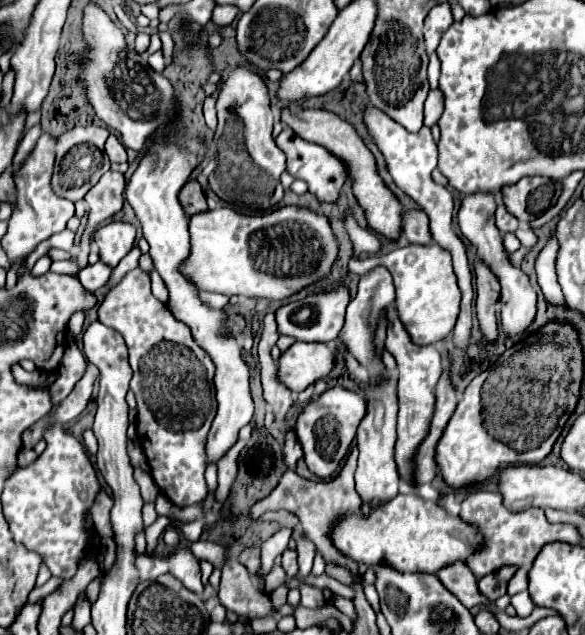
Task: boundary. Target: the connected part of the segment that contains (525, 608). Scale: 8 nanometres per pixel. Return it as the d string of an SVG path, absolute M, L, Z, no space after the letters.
M520 592L520 594L512 596L510 604L516 608L518 616L522 616L522 618L524 618L524 616L530 616L530 612L532 612L532 608L534 608L534 602L530 600L528 592Z

